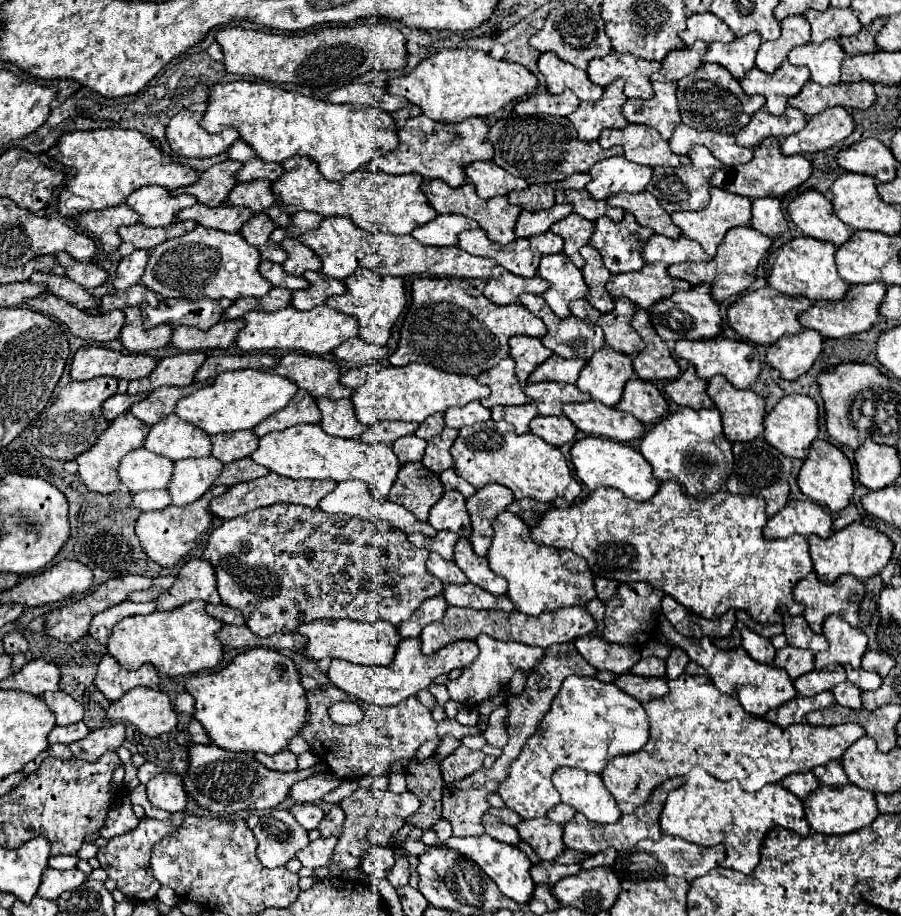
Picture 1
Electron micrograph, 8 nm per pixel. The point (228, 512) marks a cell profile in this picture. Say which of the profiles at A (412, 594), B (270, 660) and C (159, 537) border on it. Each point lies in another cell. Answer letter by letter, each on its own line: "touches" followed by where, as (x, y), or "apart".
A: touches (272, 505)
B: apart
C: touches (213, 499)

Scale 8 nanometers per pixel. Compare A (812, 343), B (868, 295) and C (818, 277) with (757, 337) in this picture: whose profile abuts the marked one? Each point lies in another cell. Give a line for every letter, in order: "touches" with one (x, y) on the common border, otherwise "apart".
A: touches (784, 335)
B: touches (799, 316)
C: touches (789, 294)

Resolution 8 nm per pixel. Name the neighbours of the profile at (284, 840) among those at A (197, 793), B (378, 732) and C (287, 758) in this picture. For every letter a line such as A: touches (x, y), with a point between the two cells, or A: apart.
A: touches (266, 809)
B: apart
C: apart

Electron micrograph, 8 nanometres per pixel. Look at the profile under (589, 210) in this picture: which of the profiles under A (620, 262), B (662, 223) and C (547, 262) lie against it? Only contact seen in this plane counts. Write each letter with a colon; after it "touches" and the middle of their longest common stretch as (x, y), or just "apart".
A: touches (610, 218)
B: touches (615, 206)
C: apart

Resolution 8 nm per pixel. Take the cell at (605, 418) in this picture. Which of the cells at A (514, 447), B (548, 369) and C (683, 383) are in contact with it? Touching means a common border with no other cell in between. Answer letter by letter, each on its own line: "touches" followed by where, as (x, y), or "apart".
A: apart
B: apart
C: apart

